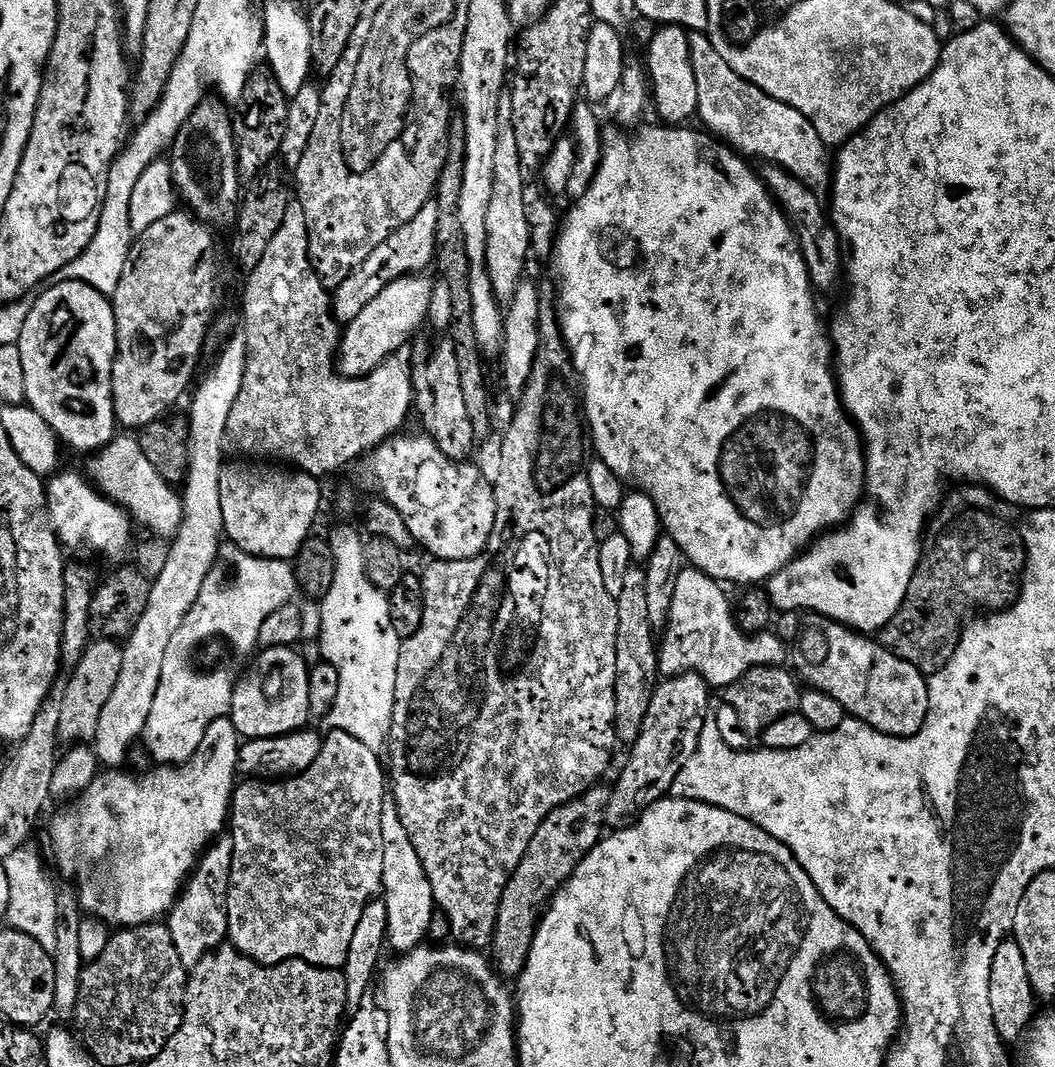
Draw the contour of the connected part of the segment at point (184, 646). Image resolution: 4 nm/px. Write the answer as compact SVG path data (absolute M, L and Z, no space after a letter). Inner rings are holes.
M231 542L221 545L219 555L223 558L223 561L234 563L238 576L233 582L225 584L226 574L221 569L222 567L216 566L210 571L204 582L201 596L195 606L191 608L189 616L184 618L180 629L174 633L168 645L163 661L162 675L160 675L160 684L158 684L158 690L156 690L156 696L154 696L154 705L148 720L146 720L142 741L151 753L155 763L162 766L174 766L190 759L198 746L202 744L202 740L206 736L206 730L209 729L210 725L215 721L225 719L232 711L233 690L235 688L233 676L231 677L226 670L197 673L193 669L192 653L197 650L198 646L203 647L206 643L218 639L229 640L240 654L250 653L253 647L256 648L259 645L260 628L266 618L270 618L273 612L289 605L293 601L292 596L295 592L298 592L295 569L289 561L251 556Z

